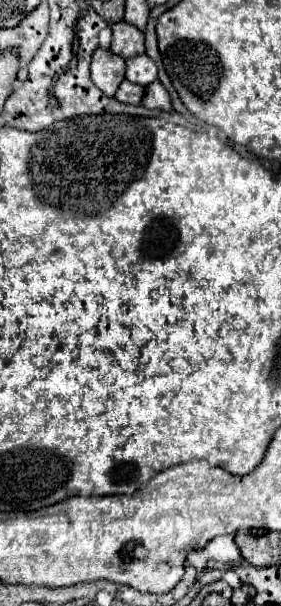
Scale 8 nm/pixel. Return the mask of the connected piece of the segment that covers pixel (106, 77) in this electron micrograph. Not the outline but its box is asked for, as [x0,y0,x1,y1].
[90,47,124,97]

